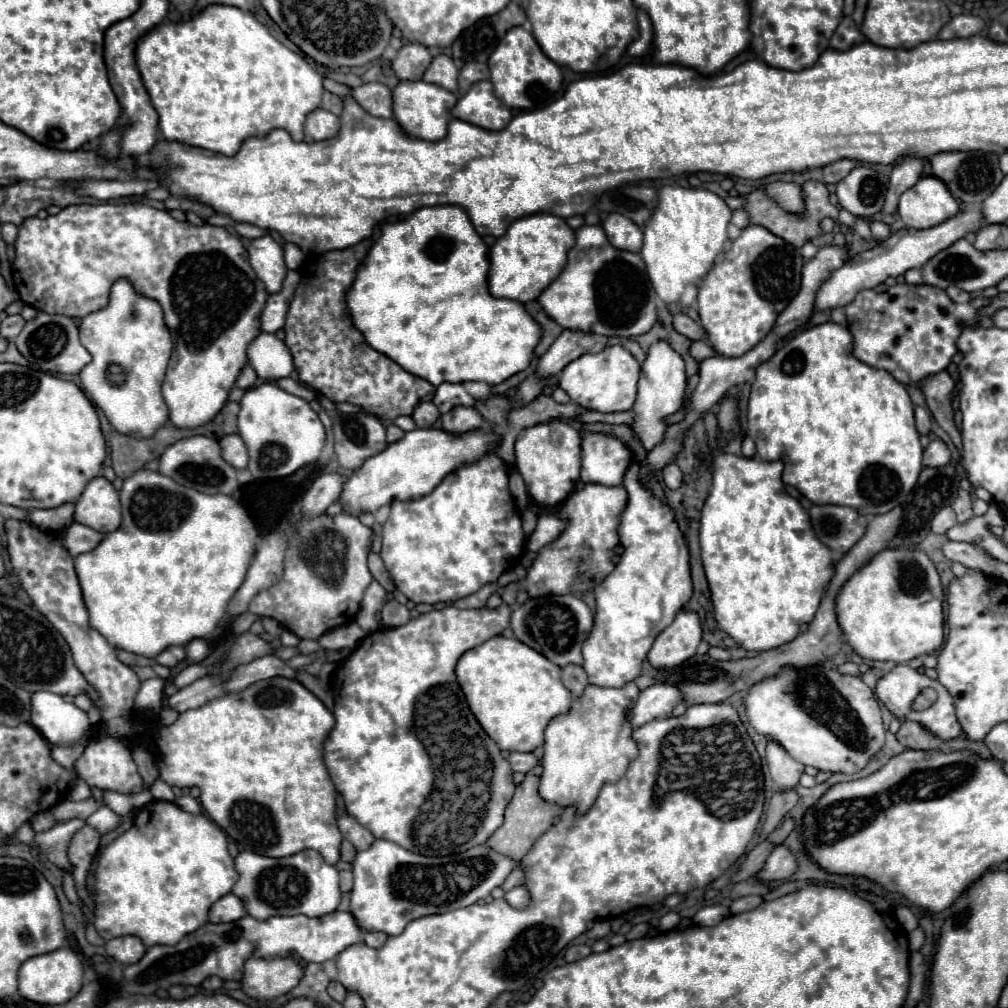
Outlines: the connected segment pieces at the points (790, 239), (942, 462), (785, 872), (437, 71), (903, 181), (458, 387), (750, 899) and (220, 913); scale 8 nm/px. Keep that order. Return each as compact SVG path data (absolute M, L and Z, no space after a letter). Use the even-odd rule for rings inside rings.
M806 182L802 186L804 192L804 212L788 212L782 206L778 206L766 192L762 190L754 190L750 194L744 196L744 210L750 216L750 224L758 224L764 226L766 230L774 232L778 238L786 240L788 244L794 244L794 248L802 248L808 240L816 238L822 234L820 222L824 218L832 218L834 222L838 222L838 206L832 206L828 200L828 188L824 182Z
M932 440L928 444L928 448L924 450L922 464L930 466L930 468L940 468L940 466L946 466L950 462L950 458L952 458L952 454L950 454L948 446L942 440Z
M776 846L770 856L766 858L762 870L756 874L758 880L762 882L772 882L772 880L788 880L796 872L796 860L786 850L784 846Z
M438 54L438 56L432 58L430 68L424 74L424 80L438 84L438 86L442 86L450 92L456 92L458 90L458 82L456 82L458 80L458 68L456 68L456 64L452 62L450 56Z
M904 158L904 162L898 162L890 174L890 186L886 194L886 204L882 212L894 214L898 210L898 198L902 192L912 188L922 174L922 160L916 158Z
M444 382L444 384L438 386L432 402L440 410L440 414L446 414L446 412L450 412L456 406L474 406L476 400L466 392L466 388L462 384Z
M744 896L744 898L738 898L730 904L730 914L740 914L740 912L748 912L748 910L754 910L762 904L762 898L760 896Z
M226 894L210 908L210 922L234 922L246 916L246 908L242 908L242 900L234 894Z

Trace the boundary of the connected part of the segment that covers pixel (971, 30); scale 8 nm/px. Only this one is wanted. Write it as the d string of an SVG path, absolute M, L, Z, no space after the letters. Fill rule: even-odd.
M960 14L954 16L938 34L940 40L952 40L952 38L968 38L978 34L982 28L986 26L986 22L980 16L972 16L972 14Z

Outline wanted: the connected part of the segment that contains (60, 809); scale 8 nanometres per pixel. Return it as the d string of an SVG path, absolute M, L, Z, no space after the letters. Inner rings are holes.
M92 798L88 800L82 800L82 802L74 802L74 800L62 800L58 802L54 808L52 808L52 814L56 816L58 822L64 822L64 820L70 820L70 818L82 818L86 820L90 814L94 814L104 802L96 802Z

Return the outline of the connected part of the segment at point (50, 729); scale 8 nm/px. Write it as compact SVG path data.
M32 692L32 726L50 744L76 744L90 730L84 710L52 692Z

